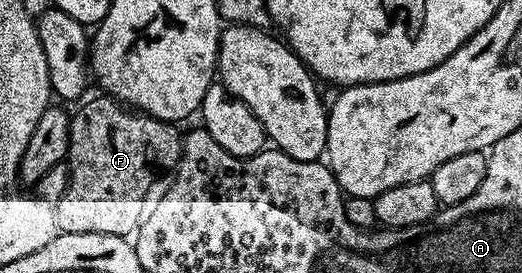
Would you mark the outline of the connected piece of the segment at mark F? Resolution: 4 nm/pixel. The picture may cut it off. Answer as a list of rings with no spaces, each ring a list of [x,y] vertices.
[[[100,97],[101,99],[93,99],[86,107],[81,107],[76,112],[72,112],[69,121],[69,184],[67,185],[67,193],[63,193],[63,197],[55,205],[57,213],[57,229],[61,233],[107,233],[108,235],[132,236],[136,232],[142,218],[143,212],[146,210],[147,202],[145,198],[149,195],[149,190],[153,187],[153,182],[160,177],[164,171],[172,172],[177,166],[177,162],[181,159],[181,141],[182,132],[178,130],[174,124],[164,123],[162,119],[153,119],[149,115],[143,115],[133,109],[126,109],[122,104],[118,103],[112,97]]]

